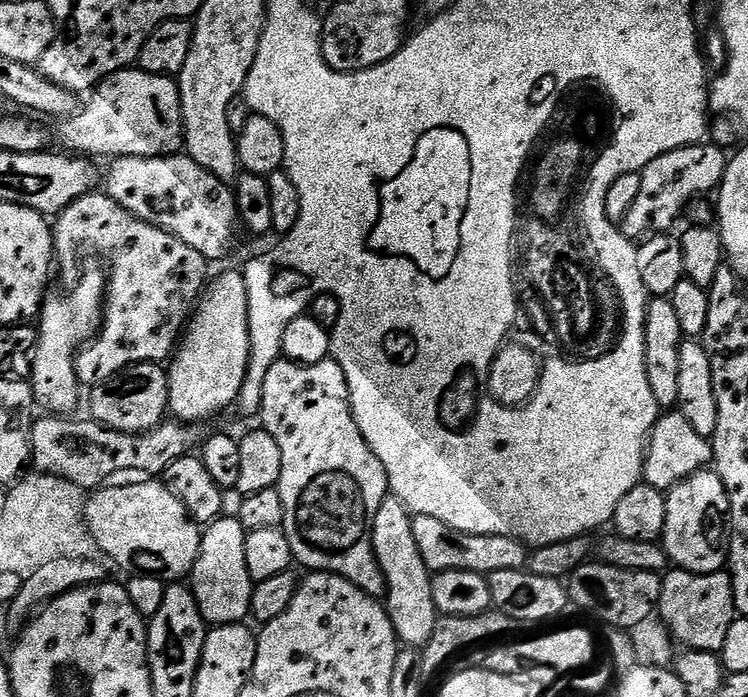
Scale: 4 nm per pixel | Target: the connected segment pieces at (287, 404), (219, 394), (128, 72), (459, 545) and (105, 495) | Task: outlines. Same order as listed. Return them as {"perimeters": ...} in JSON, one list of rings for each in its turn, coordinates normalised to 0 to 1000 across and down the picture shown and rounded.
{"perimeters":[[[[443,514],[424,522],[369,516],[350,554],[345,603],[353,607],[349,608],[352,618],[360,620],[366,634],[372,634],[372,646],[377,646],[377,680],[372,696],[380,733],[377,756],[392,799],[417,821],[445,821],[448,826],[473,835],[473,841],[489,852],[512,857],[516,849],[513,825],[497,788],[497,756],[505,726],[521,710],[519,681],[500,646],[495,646],[484,617],[479,617],[457,525]]],[[[325,389],[299,390],[274,412],[229,512],[225,535],[225,590],[242,605],[269,605],[321,572],[334,514],[332,429]]],[[[186,98],[166,99],[147,108],[124,128],[120,146],[92,169],[84,171],[78,184],[78,204],[84,217],[106,224],[151,230],[158,225],[219,225],[237,222],[245,214],[246,179],[242,164],[239,122],[225,109],[202,108]]],[[[575,737],[552,739],[551,765],[559,795],[564,795],[564,806],[570,806],[572,819],[579,824],[596,818],[628,818],[651,828],[656,821],[693,818],[707,808],[707,788],[694,775],[671,766],[623,766],[607,760],[607,755],[596,755],[596,749],[586,749],[586,743],[575,743]]],[[[193,686],[186,692],[189,694],[160,694],[156,700],[140,697],[124,704],[112,725],[111,743],[118,753],[118,765],[122,766],[130,788],[135,793],[139,791],[158,813],[167,815],[171,824],[186,818],[193,824],[213,824],[230,835],[239,834],[255,822],[267,793],[269,753],[251,739],[245,720],[233,714],[233,709],[227,709],[225,699],[213,687]]]]}

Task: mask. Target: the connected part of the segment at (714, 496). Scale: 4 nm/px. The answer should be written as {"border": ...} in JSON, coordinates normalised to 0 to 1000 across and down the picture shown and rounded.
{"border":[[[955,674],[917,686],[892,707],[890,755],[885,785],[905,816],[933,824],[964,819],[975,808],[976,736],[973,704]]]}

